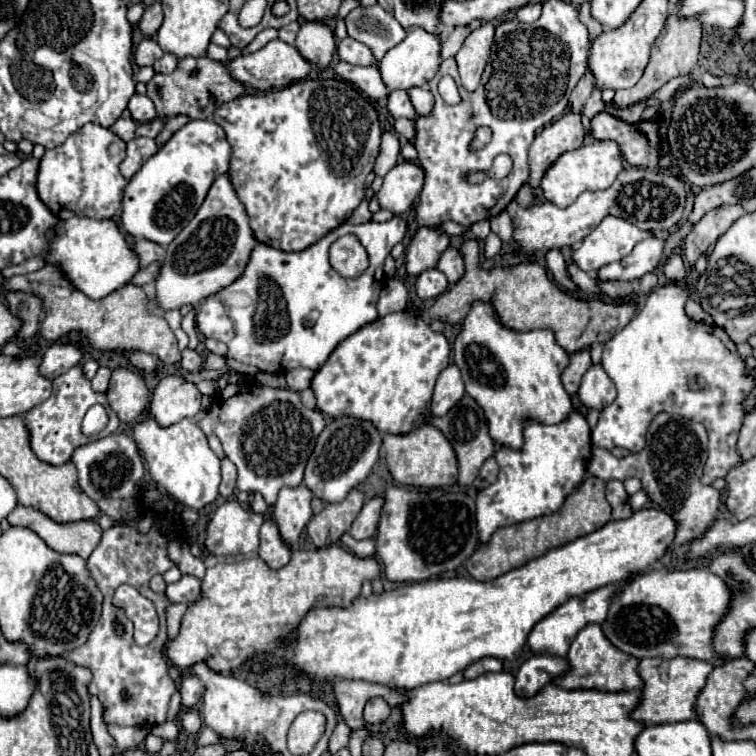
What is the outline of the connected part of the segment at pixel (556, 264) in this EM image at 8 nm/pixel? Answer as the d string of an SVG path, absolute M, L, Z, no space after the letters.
M547 251L545 257L547 257L547 267L553 273L553 279L559 285L563 285L567 291L579 291L579 287L567 275L567 267L565 267L565 261L563 261L561 251Z

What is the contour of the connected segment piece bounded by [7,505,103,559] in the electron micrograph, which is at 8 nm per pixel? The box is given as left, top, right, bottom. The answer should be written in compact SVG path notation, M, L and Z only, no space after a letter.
M17 505L15 511L7 517L7 521L11 525L19 525L35 531L51 549L59 553L75 553L75 555L83 555L85 559L99 545L103 533L95 521L61 525L47 519L47 515L43 515L41 511L23 505Z

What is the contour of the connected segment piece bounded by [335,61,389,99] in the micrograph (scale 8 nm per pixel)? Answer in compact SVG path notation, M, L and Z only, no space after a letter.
M339 61L335 65L335 73L343 81L357 85L371 99L385 99L389 95L387 87L383 87L383 79L379 79L377 67L349 67L349 63Z

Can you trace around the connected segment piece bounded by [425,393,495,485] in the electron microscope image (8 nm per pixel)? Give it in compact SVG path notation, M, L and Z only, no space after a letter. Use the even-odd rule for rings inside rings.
M463 395L463 399L445 415L445 417L425 417L425 423L435 425L453 445L457 459L459 459L459 483L461 485L471 485L473 479L479 475L481 465L485 463L485 459L489 459L495 453L495 441L489 437L487 431L487 419L483 409L477 405L477 401L471 395Z

